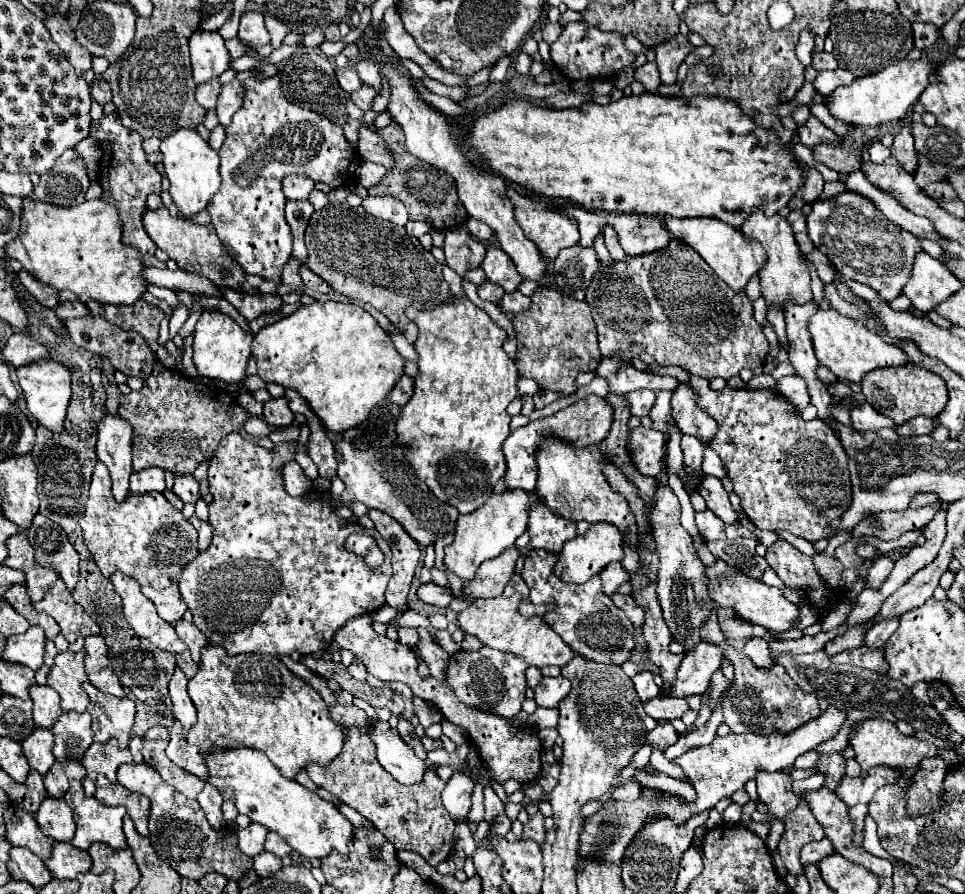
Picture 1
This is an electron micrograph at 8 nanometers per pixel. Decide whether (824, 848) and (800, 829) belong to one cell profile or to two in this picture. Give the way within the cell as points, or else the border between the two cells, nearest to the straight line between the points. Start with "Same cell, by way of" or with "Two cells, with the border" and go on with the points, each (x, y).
Two cells, with the border (803, 865), (800, 862), (800, 852), (802, 851), (802, 848), (806, 844), (815, 841), (820, 841), (822, 840), (822, 838), (825, 837)

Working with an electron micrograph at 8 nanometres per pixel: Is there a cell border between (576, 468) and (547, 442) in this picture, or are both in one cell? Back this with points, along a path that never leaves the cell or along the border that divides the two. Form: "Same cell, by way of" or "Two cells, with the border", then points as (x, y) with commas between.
Same cell, by way of (561, 458)

